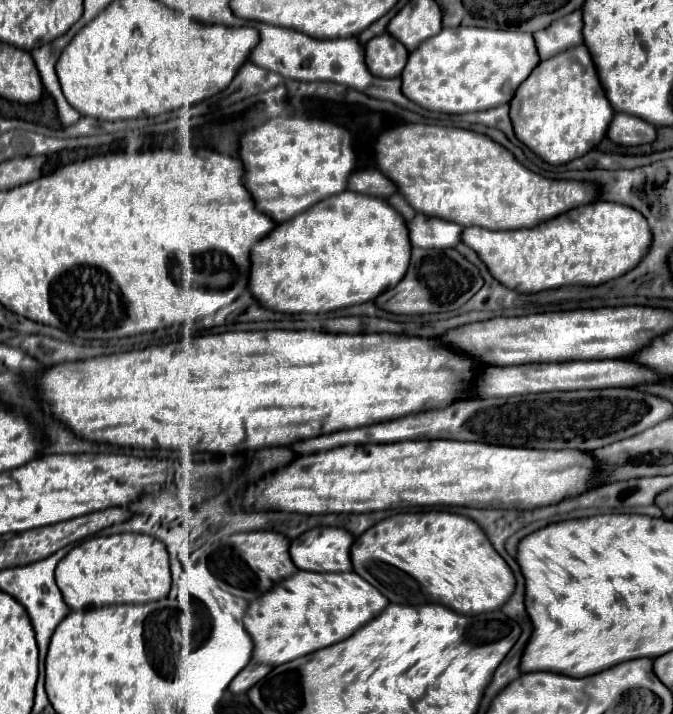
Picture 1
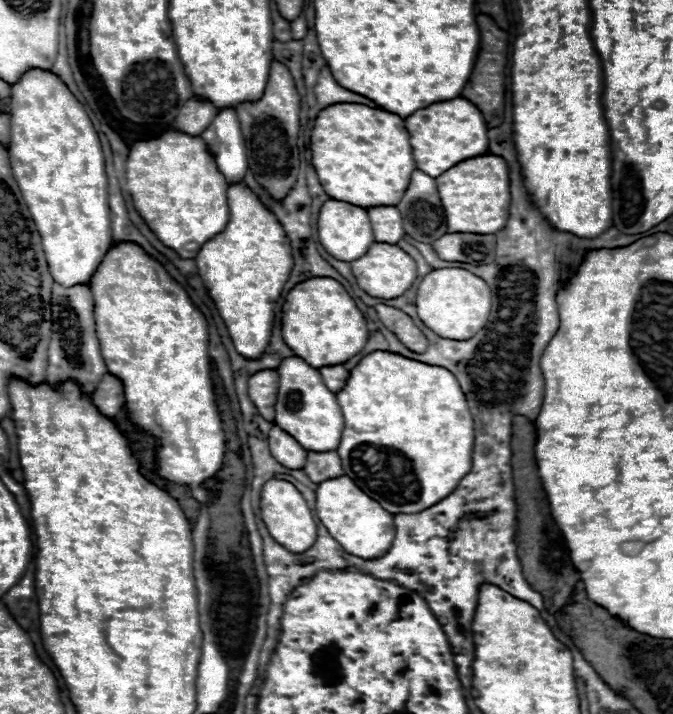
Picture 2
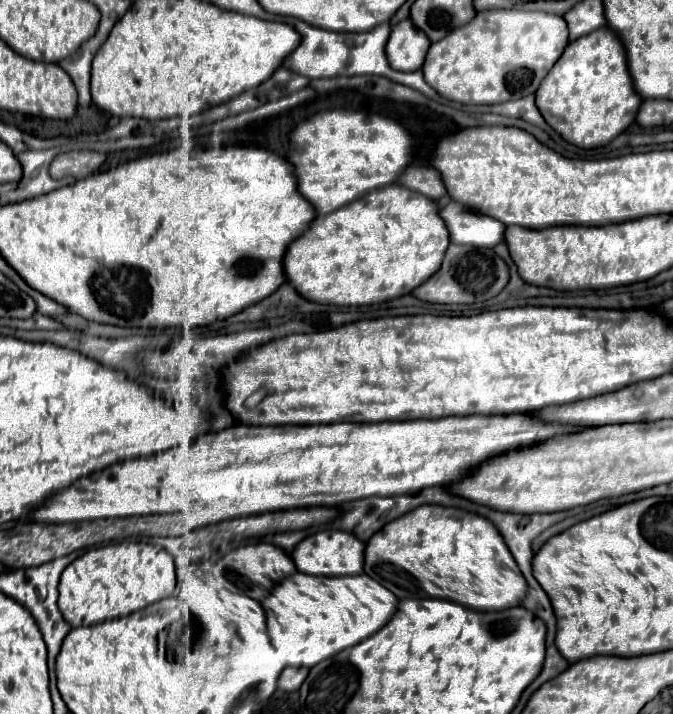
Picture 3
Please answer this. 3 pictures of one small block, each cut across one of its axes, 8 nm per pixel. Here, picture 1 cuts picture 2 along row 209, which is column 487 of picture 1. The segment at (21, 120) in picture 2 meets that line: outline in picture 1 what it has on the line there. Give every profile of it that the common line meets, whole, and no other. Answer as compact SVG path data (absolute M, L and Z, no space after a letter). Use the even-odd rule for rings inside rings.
M444 28L438 36L428 38L420 48L416 48L402 72L402 92L420 104L426 110L446 112L446 114L464 114L490 110L500 104L508 104L516 94L518 86L530 76L530 72L540 62L536 56L536 42L528 32L506 32L506 30L488 30L488 28Z

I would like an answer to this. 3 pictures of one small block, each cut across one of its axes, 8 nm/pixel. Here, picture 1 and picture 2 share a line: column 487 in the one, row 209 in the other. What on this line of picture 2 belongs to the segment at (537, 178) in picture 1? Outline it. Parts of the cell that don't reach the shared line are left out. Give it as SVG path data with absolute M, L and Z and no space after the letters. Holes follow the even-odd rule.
M168 130L156 140L134 142L126 160L126 184L142 220L180 258L194 258L228 224L228 184L220 176L214 156L208 154L202 138L196 140Z

